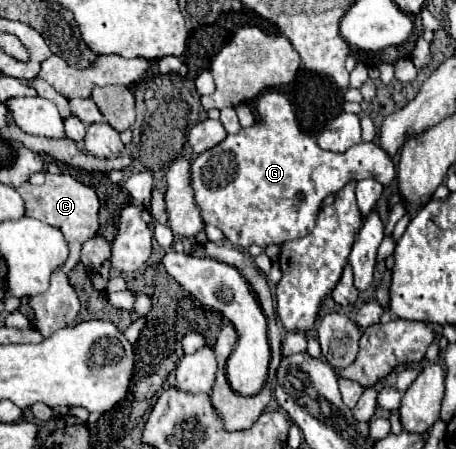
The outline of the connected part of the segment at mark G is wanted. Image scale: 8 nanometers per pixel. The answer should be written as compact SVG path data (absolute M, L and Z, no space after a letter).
M275 90L261 94L255 108L259 118L253 126L241 128L237 134L229 134L223 142L205 150L191 162L191 188L201 218L205 224L217 226L233 246L249 248L251 244L257 244L261 248L267 248L269 244L283 244L307 236L309 228L313 228L313 224L317 222L321 202L329 194L337 194L347 182L351 182L351 178L363 180L371 172L371 176L383 186L389 186L393 182L393 160L377 144L363 142L349 148L349 152L345 154L321 150L309 134L301 132L291 102Z

